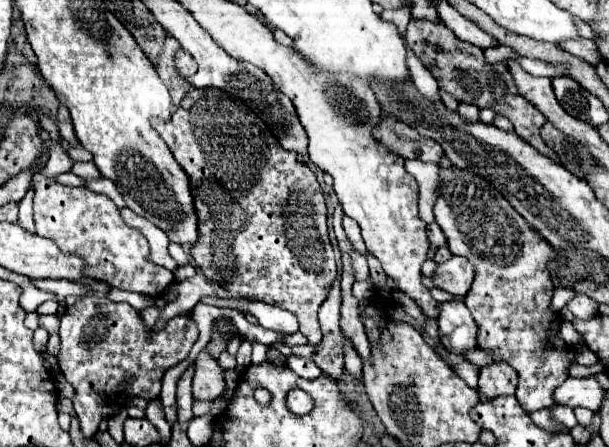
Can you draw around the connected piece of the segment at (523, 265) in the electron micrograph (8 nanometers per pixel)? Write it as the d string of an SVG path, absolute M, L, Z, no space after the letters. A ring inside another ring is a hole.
M440 170L440 182L434 202L434 218L442 232L446 234L446 246L452 254L460 254L468 258L476 270L476 280L468 298L464 300L478 326L476 342L478 348L494 354L494 362L508 362L518 372L518 388L516 398L524 410L542 410L554 406L554 390L570 376L568 368L576 362L574 352L568 352L568 344L558 336L560 330L560 314L550 310L550 300L554 294L554 284L546 262L556 258L556 252L544 242L524 218L510 206L510 202L492 188L484 178L458 170ZM496 260L514 260L510 265L500 266Z

